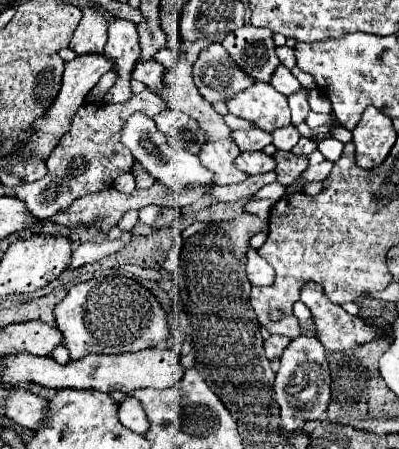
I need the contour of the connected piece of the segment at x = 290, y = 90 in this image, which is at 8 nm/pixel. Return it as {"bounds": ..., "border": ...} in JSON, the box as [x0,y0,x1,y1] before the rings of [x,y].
{"bounds":[271,65,301,97],"border":[[[279,65],[277,71],[273,73],[271,85],[273,85],[279,93],[283,93],[285,97],[289,97],[289,95],[293,95],[293,93],[297,93],[297,91],[301,89],[299,81],[297,81],[297,79],[293,77],[293,73],[291,73],[287,67],[283,67],[283,65]]]}

